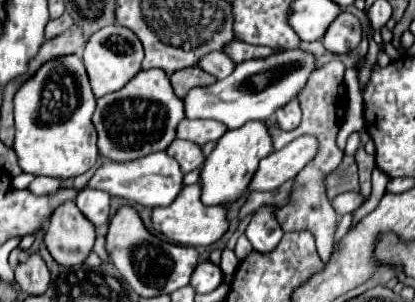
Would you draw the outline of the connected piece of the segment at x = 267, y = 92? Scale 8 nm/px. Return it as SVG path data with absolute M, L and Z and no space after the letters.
M303 48L277 52L267 58L245 60L237 64L227 78L217 80L215 84L205 88L193 88L193 92L187 94L183 100L185 114L191 120L213 118L227 124L227 128L239 128L249 120L267 120L275 114L277 108L285 106L287 102L291 102L301 94L301 90L309 82L309 76L317 70L317 66L319 64L315 54Z

